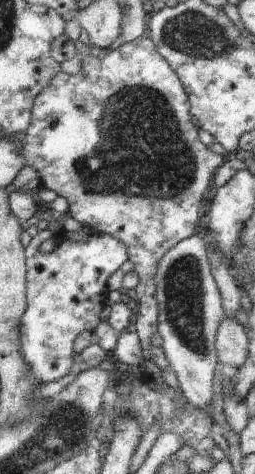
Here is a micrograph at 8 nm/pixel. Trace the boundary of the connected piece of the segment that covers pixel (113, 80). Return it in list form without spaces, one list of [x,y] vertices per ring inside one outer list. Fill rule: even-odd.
[[[148,35],[133,40],[132,42],[124,43],[112,50],[103,52],[98,56],[90,55],[81,60],[81,71],[77,75],[68,75],[66,72],[60,72],[52,84],[40,94],[36,99],[35,107],[33,108],[33,118],[31,127],[27,130],[24,138],[24,158],[26,158],[26,166],[34,168],[39,175],[40,182],[48,190],[53,190],[57,196],[62,196],[69,205],[68,214],[72,218],[80,222],[83,226],[92,228],[94,234],[103,234],[104,236],[116,237],[128,248],[130,261],[134,264],[134,270],[140,276],[140,284],[135,290],[138,298],[139,313],[135,320],[136,333],[142,341],[139,359],[150,361],[150,349],[152,342],[150,338],[154,334],[159,333],[159,314],[160,306],[156,298],[157,286],[155,276],[158,274],[160,268],[160,261],[170,252],[177,244],[183,240],[190,238],[192,234],[196,234],[196,228],[200,224],[200,216],[202,216],[202,200],[204,194],[208,194],[212,182],[215,182],[216,172],[224,163],[228,161],[226,155],[220,155],[212,152],[208,146],[200,142],[198,138],[198,122],[191,112],[191,101],[188,93],[184,88],[183,81],[180,80],[178,74],[172,65],[160,54],[159,49],[156,48],[155,41]]]

